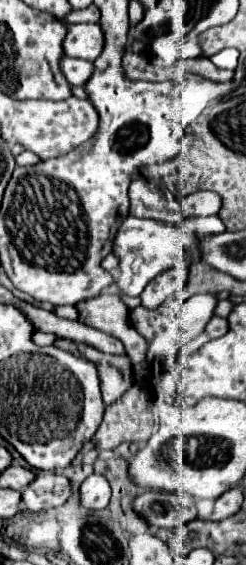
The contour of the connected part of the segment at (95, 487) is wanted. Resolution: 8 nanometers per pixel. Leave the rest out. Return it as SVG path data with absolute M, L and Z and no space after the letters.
M92 473L80 487L80 505L84 509L104 509L110 501L110 485L106 477Z

